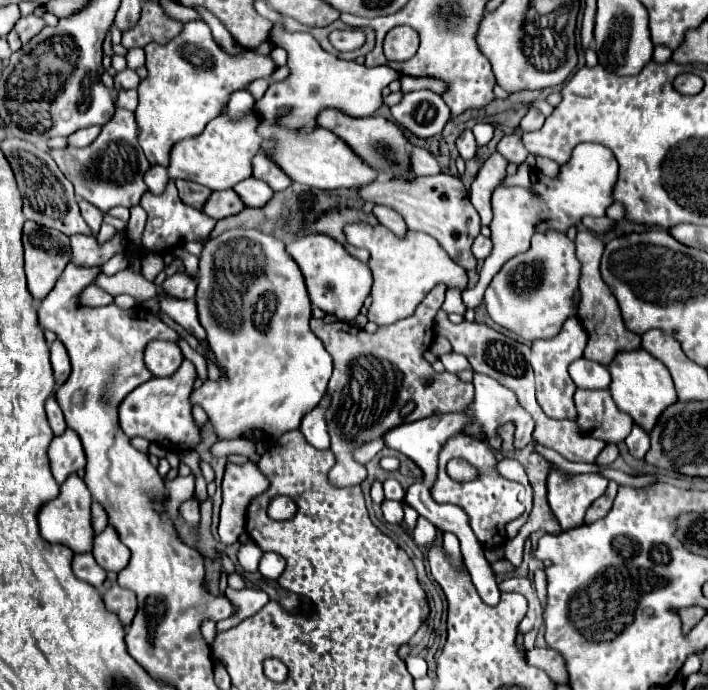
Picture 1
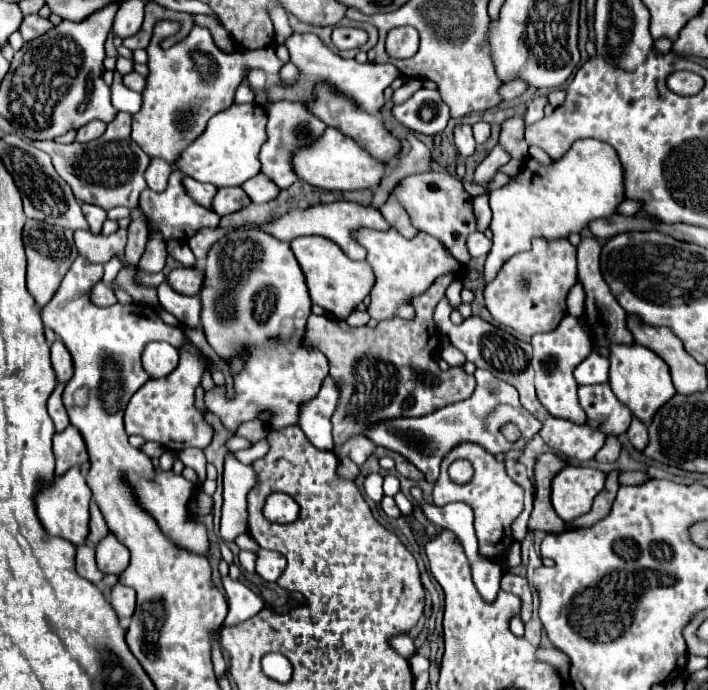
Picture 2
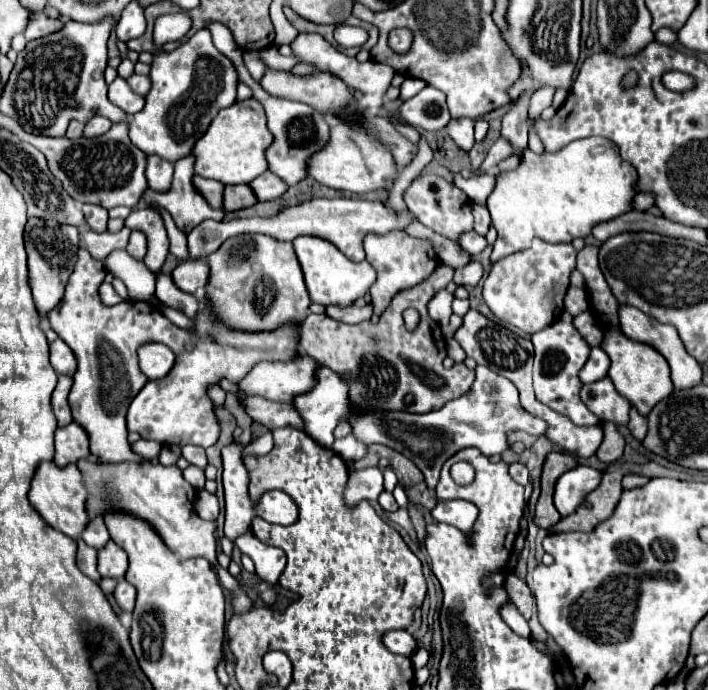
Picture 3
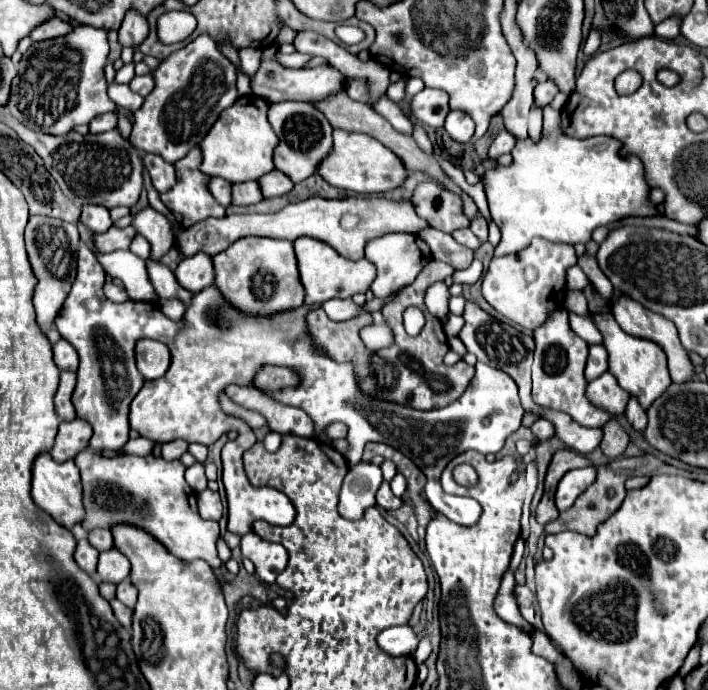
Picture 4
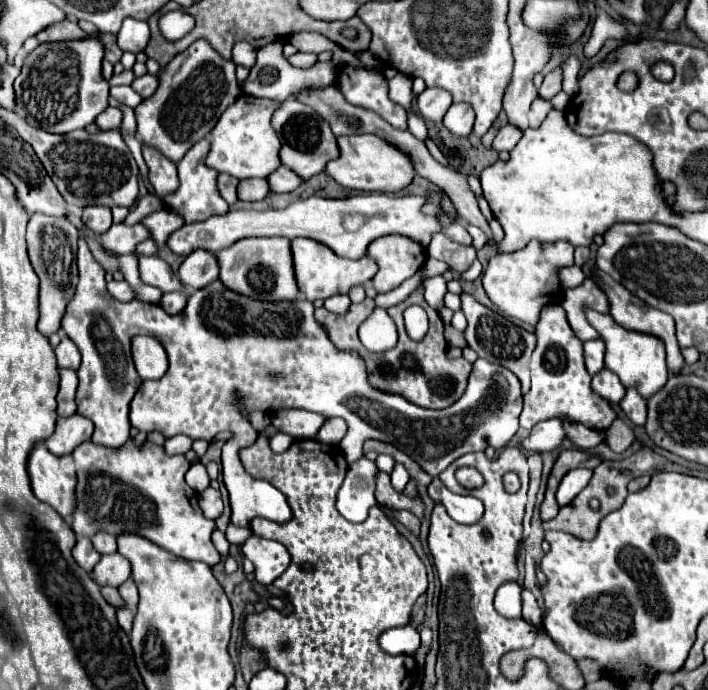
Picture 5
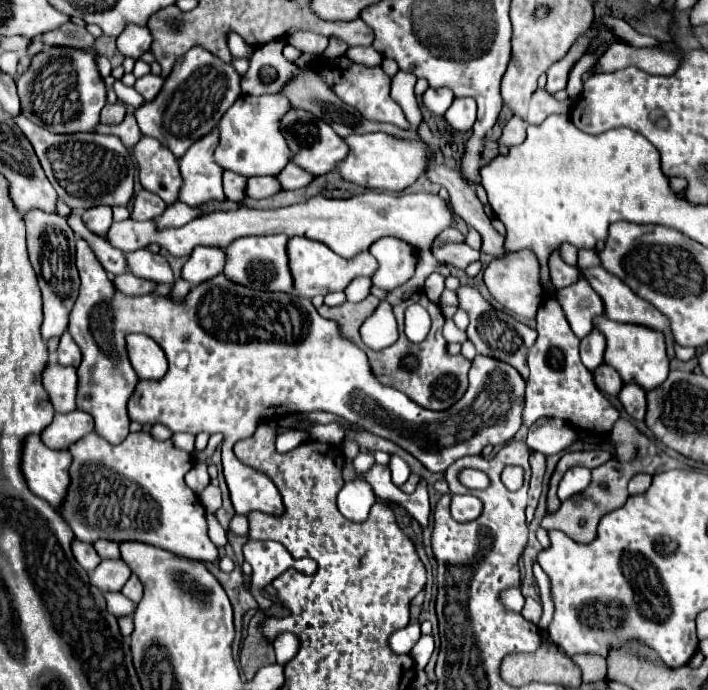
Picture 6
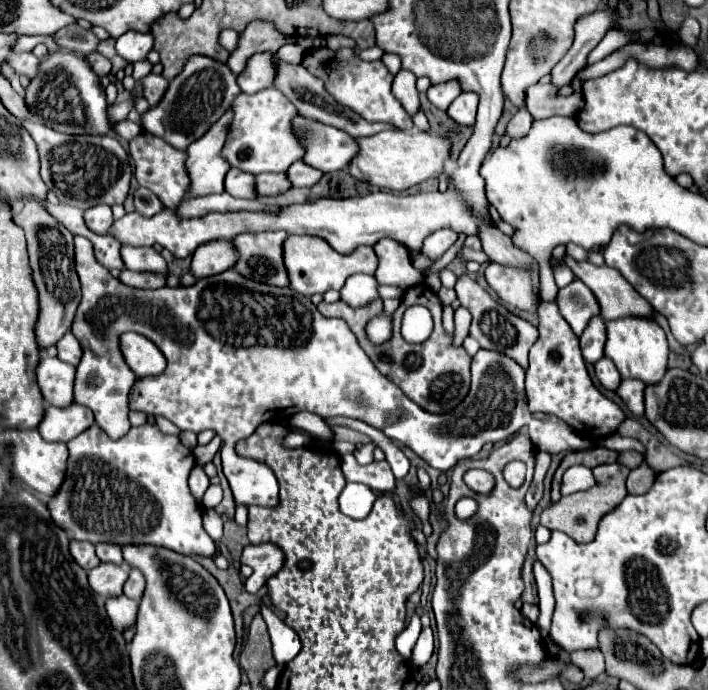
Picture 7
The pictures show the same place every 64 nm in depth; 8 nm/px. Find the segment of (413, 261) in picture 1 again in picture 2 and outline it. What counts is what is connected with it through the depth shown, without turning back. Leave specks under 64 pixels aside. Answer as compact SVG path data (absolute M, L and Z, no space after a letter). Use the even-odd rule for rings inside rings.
M358 228L354 232L354 238L358 244L362 244L368 250L366 262L372 266L372 270L376 274L376 284L370 292L372 302L368 306L368 314L370 314L370 318L374 318L378 322L390 320L390 318L412 320L415 317L412 298L416 298L418 294L424 294L436 278L446 276L446 274L458 276L460 268L462 268L448 254L448 250L442 246L442 242L432 238L430 234L420 232L414 238L406 240L392 228L384 230L384 232L378 232L372 228Z

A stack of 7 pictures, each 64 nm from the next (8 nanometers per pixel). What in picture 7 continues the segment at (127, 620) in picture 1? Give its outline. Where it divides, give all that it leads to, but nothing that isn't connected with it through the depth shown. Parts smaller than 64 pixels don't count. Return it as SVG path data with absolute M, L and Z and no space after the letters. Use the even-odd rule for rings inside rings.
M130 568L130 576L124 584L124 594L132 600L140 600L144 594L144 576L140 574L140 570Z

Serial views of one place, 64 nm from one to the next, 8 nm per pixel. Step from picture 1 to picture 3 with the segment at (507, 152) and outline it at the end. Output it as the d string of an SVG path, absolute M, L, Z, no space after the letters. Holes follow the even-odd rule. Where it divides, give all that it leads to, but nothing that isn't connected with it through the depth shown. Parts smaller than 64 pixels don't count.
M524 92L512 106L512 110L502 118L502 136L512 144L514 154L518 156L528 148L528 96L532 92Z

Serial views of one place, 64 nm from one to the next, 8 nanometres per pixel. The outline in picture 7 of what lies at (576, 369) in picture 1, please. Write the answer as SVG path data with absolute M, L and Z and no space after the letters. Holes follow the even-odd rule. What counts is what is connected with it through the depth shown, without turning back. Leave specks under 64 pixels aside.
M592 318L592 324L588 324L588 330L584 330L584 334L580 336L580 350L584 362L596 364L604 356L604 344L606 344L604 318Z

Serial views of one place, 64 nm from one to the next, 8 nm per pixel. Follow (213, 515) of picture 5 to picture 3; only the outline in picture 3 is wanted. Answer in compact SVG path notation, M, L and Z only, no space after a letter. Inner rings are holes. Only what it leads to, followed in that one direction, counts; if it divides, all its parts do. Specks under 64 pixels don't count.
M206 490L198 492L198 498L194 502L194 508L200 518L204 520L216 520L218 516L218 498Z

